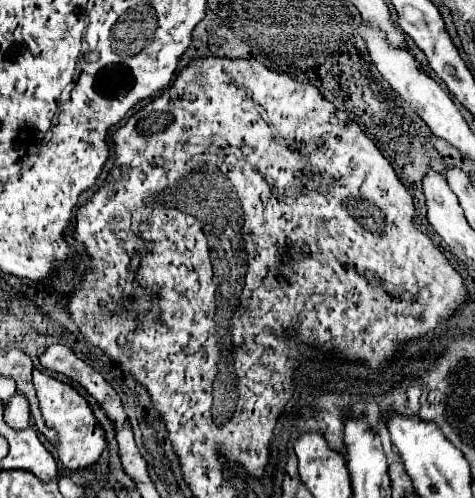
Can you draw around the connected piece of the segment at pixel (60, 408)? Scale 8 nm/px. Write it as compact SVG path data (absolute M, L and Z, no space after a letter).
M37 368L33 370L33 384L37 390L39 410L43 414L45 424L59 432L57 456L63 462L63 466L69 470L83 470L97 464L107 442L105 442L105 430L99 426L89 402L71 384L65 384Z

